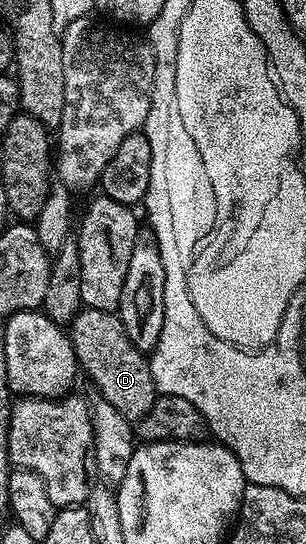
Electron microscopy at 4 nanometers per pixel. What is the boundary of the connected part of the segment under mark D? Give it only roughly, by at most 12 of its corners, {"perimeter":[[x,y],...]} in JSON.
{"perimeter":[[117,312],[68,332],[101,400],[137,423],[160,394]]}

